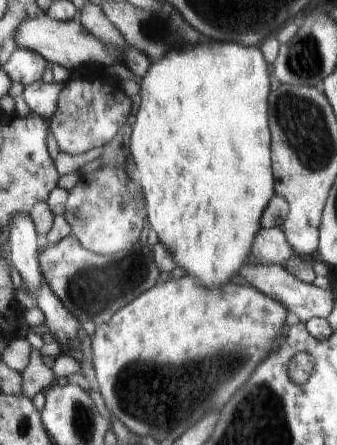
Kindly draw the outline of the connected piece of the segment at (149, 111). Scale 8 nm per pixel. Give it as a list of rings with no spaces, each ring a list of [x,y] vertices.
[[[213,42],[201,48],[189,50],[187,54],[167,54],[161,62],[153,62],[149,74],[141,84],[141,106],[135,116],[133,134],[130,136],[130,151],[138,168],[139,184],[145,191],[145,204],[148,206],[149,224],[157,236],[171,252],[175,264],[183,268],[193,278],[201,278],[201,286],[213,286],[213,289],[240,280],[241,269],[251,254],[251,244],[261,228],[261,216],[267,204],[276,196],[275,178],[271,170],[271,136],[267,128],[267,96],[269,94],[269,68],[267,60],[259,46],[246,47],[243,44]]]

